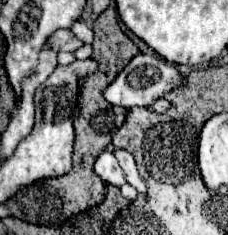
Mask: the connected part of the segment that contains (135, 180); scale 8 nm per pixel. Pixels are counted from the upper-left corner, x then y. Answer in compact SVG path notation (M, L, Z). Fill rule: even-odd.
M117 150L117 152L113 152L113 154L115 154L115 158L117 158L119 164L121 164L121 170L123 170L123 174L125 174L125 180L127 180L139 194L145 194L145 192L147 192L147 186L145 186L143 178L141 178L139 172L137 172L137 166L135 166L133 156L131 156L127 150Z

